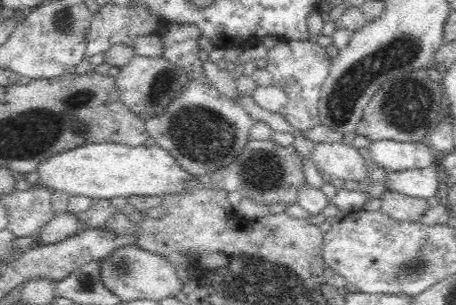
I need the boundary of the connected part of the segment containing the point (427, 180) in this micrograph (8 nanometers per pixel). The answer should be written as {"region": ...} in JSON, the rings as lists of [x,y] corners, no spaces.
{"region":[[[435,167],[426,169],[410,169],[410,171],[386,172],[385,185],[388,190],[410,197],[430,199],[438,189]]]}

